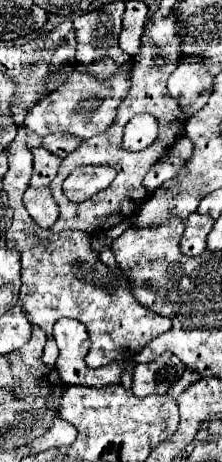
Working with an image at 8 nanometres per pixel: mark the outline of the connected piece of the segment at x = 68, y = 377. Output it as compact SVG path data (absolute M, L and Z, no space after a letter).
M60 319L54 325L54 339L60 349L56 369L66 385L92 385L106 387L120 383L126 363L110 363L100 369L90 369L84 357L90 349L86 327L78 319Z

